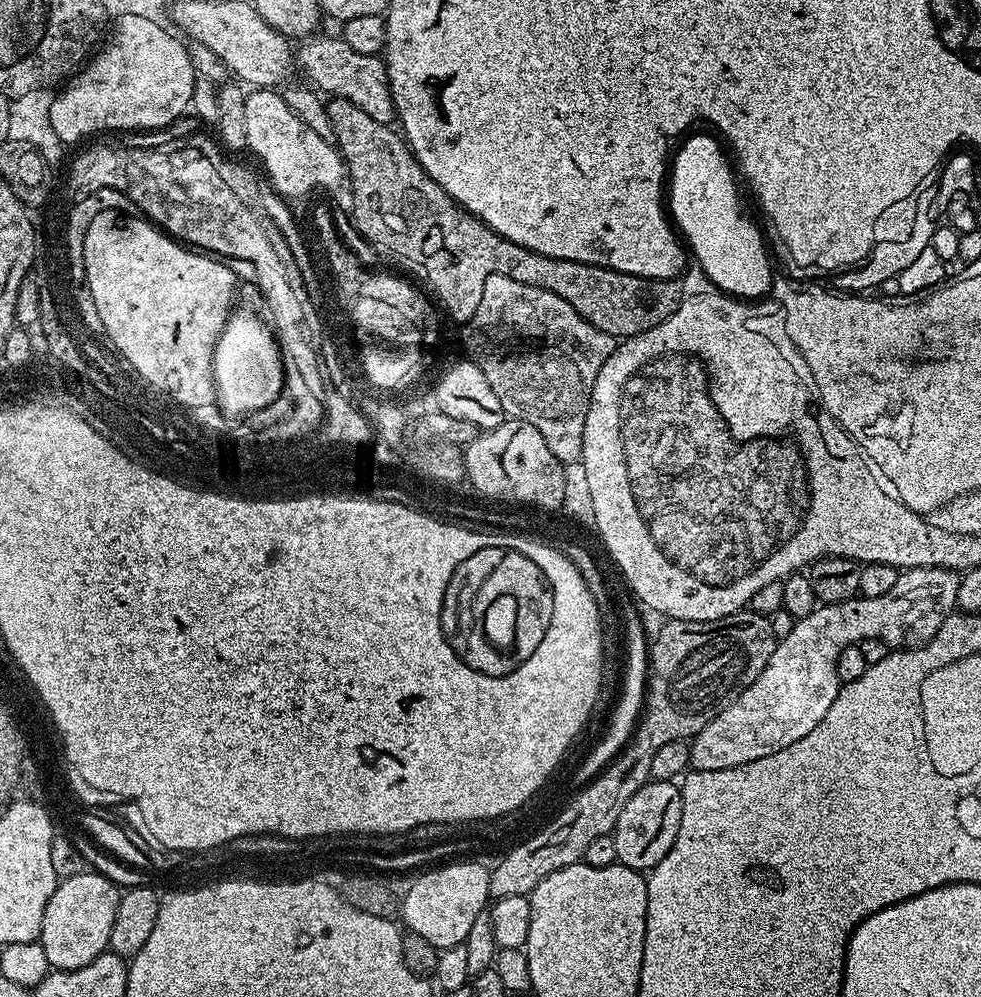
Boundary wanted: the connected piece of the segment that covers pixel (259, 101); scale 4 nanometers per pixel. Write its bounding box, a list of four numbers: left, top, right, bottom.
[245,88,346,196]

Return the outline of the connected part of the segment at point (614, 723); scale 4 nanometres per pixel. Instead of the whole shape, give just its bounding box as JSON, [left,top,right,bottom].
[576,612,650,786]

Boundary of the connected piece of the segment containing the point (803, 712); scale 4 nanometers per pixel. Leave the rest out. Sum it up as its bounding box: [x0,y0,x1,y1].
[688,566,961,772]

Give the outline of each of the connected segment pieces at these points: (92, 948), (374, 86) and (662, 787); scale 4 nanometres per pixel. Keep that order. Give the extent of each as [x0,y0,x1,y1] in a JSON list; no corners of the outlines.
[[38,870,119,972],[294,34,396,124],[610,779,681,873]]

